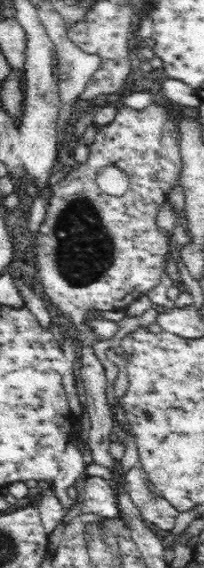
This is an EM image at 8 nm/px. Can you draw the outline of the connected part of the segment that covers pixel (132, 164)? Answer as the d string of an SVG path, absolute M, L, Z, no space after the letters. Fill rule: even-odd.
M158 101L157 104L152 104L143 108L142 110L134 110L133 108L124 107L119 110L116 114L116 118L108 124L108 126L102 126L102 128L98 128L98 132L95 133L94 142L89 145L89 156L88 159L84 163L80 163L78 168L72 169L65 177L61 178L60 181L56 182L56 184L52 184L50 187L51 195L48 197L48 204L46 207L46 215L45 218L40 225L40 229L38 233L35 235L35 248L34 248L34 257L35 257L35 268L38 268L37 278L40 278L39 282L42 282L42 286L44 286L44 292L46 292L46 296L48 296L48 300L54 304L54 308L64 316L64 318L68 318L68 322L70 322L70 326L74 328L74 334L76 334L76 342L78 342L78 346L80 346L80 362L82 362L82 368L80 368L80 376L82 376L82 386L84 386L84 396L82 397L82 404L86 412L88 412L88 416L90 417L90 430L88 430L88 444L89 448L92 448L92 458L93 462L101 464L102 466L109 467L113 472L113 478L111 482L114 484L115 488L122 487L124 484L118 478L119 470L122 469L120 465L120 460L112 458L108 452L108 445L112 442L110 441L110 434L114 432L113 429L113 420L110 413L110 409L108 407L108 402L106 401L106 388L108 388L108 380L106 379L106 370L104 366L100 364L100 360L96 358L96 354L94 354L94 349L92 349L92 345L96 340L96 334L88 328L88 324L86 324L86 320L88 320L88 314L90 314L90 310L120 310L126 311L127 306L138 296L144 294L145 292L149 292L151 288L154 288L159 283L160 276L162 276L162 272L165 272L165 265L167 260L167 255L169 252L170 245L168 244L168 239L164 234L164 231L158 227L156 223L156 216L158 214L158 208L160 205L167 200L169 191L175 187L175 185L181 185L181 166L183 162L181 161L181 154L179 149L180 141L180 132L177 131L177 126L175 123L177 122L177 118L171 118L171 111L174 111L174 115L177 115L178 112L176 110L171 109L170 107L164 107L164 101ZM114 165L120 167L129 178L129 188L125 192L124 196L110 196L106 193L102 193L100 191L100 187L96 185L96 173L103 166Z

